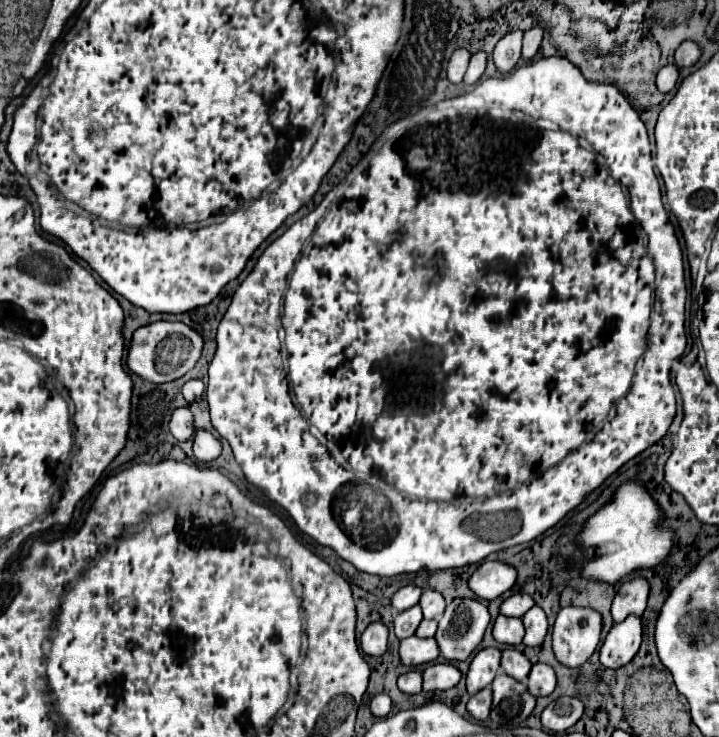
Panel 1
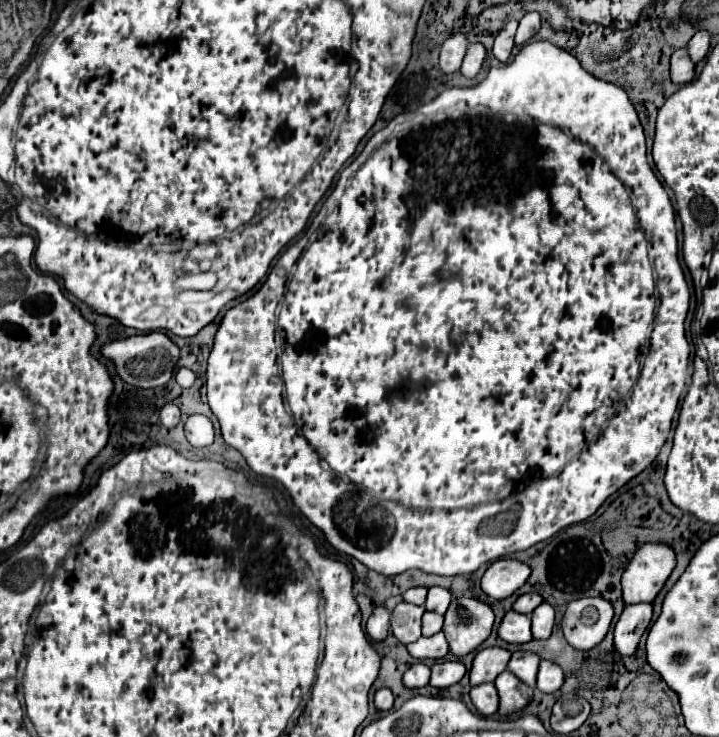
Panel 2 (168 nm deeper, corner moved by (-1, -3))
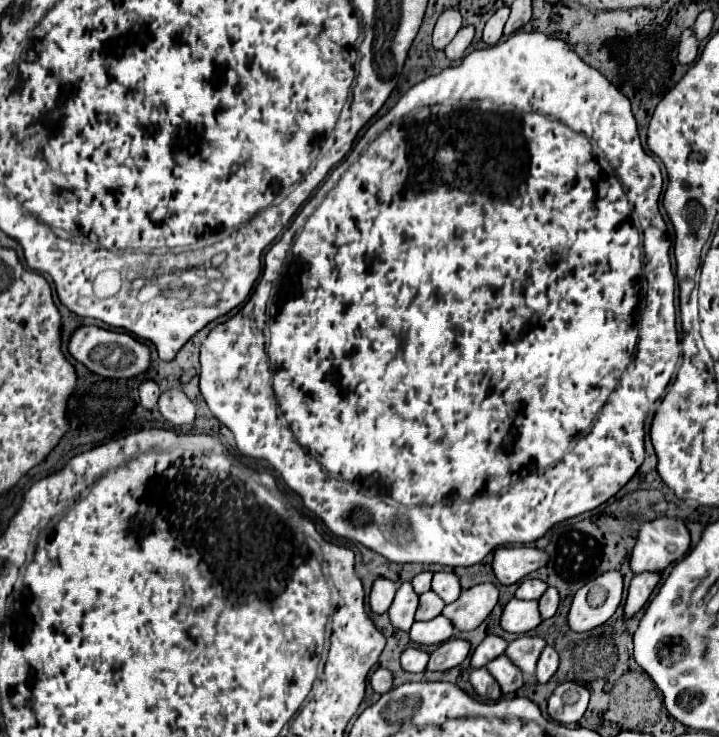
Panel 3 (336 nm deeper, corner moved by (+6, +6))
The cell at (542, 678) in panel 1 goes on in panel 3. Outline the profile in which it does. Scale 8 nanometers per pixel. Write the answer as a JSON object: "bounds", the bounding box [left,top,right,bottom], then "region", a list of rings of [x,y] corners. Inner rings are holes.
{"bounds":[536,646,558,684],"region":[[[546,646],[538,658],[538,666],[536,666],[536,678],[540,684],[546,684],[554,672],[558,670],[558,652],[552,646]]]}

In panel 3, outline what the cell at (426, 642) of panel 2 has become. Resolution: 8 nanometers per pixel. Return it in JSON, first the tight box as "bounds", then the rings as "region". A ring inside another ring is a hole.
{"bounds":[410,616,454,646],"region":[[[436,616],[428,622],[414,622],[410,630],[410,640],[416,644],[426,644],[426,646],[442,644],[452,636],[454,636],[454,628],[450,620],[446,620],[444,616]]]}

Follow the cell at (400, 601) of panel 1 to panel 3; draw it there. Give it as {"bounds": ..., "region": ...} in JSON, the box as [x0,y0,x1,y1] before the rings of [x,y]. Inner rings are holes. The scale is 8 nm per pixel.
{"bounds":[410,572,432,594],"region":[[[420,572],[410,580],[410,584],[416,594],[424,594],[430,590],[430,580],[432,580],[432,572]]]}

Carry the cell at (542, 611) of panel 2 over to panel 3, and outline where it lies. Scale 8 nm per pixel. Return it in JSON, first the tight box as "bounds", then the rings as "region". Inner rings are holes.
{"bounds":[538,588,558,620],"region":[[[548,588],[544,592],[544,596],[538,600],[538,604],[540,604],[542,620],[548,620],[550,616],[554,616],[554,612],[558,608],[558,590],[556,588]]]}

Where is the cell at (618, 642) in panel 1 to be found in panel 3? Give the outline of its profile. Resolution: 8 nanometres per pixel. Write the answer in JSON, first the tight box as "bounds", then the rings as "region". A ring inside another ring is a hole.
{"bounds":[624,572,660,620],"region":[[[652,572],[636,574],[632,578],[630,588],[628,588],[628,598],[626,598],[626,604],[624,604],[624,620],[634,618],[644,608],[644,604],[648,602],[652,590],[656,588],[658,580],[660,580],[660,576],[652,574]]]}

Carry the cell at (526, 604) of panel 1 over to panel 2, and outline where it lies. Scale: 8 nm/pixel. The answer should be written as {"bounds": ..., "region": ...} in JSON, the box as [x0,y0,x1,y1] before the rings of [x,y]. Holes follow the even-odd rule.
{"bounds":[513,593,543,615],"region":[[[527,593],[527,595],[521,595],[521,597],[513,603],[513,609],[519,611],[519,613],[531,615],[541,601],[543,601],[543,597],[541,597],[539,593]]]}

